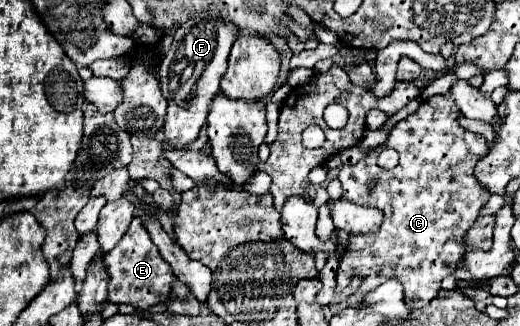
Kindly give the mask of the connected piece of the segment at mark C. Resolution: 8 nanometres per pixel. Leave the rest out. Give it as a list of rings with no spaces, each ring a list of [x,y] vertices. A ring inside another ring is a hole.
[[[449,93],[421,101],[421,107],[413,115],[409,115],[407,119],[399,121],[393,127],[393,131],[389,133],[387,141],[381,147],[375,147],[359,163],[343,165],[339,169],[337,179],[343,185],[341,199],[357,205],[377,207],[385,215],[377,235],[371,235],[369,239],[361,237],[361,241],[349,241],[349,247],[341,257],[337,271],[337,287],[347,287],[353,277],[361,279],[359,289],[347,297],[345,305],[361,305],[365,293],[373,291],[379,283],[385,283],[389,277],[399,277],[405,289],[405,303],[411,309],[419,309],[437,295],[437,291],[441,289],[441,281],[457,269],[457,263],[465,251],[463,237],[475,223],[475,219],[479,217],[483,205],[491,195],[473,175],[473,167],[489,151],[487,141],[483,139],[483,135],[475,135],[463,129],[457,123],[457,113],[459,113],[457,105],[453,103],[453,97]],[[387,147],[395,149],[401,155],[399,165],[391,171],[377,165],[377,155]]]

